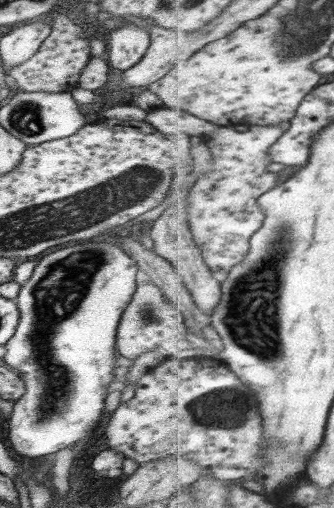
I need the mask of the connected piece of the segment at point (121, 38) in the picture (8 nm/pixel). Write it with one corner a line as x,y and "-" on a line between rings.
125,24
104,37
104,60
122,72
140,61
150,43
149,33
135,24

